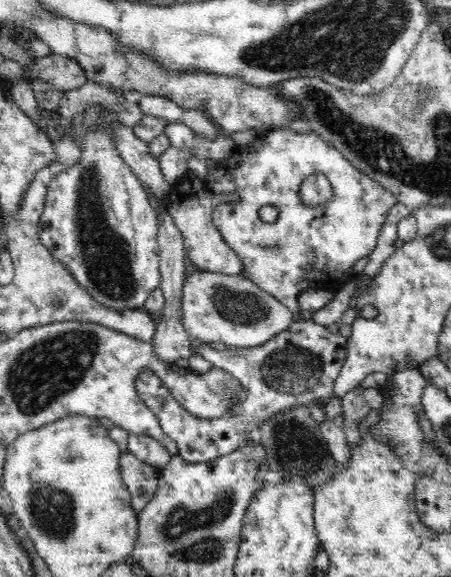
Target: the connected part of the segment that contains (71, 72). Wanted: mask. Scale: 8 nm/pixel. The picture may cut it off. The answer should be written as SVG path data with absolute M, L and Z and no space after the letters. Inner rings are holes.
M54 53L38 59L28 72L23 71L23 77L30 83L34 79L46 81L63 92L78 89L88 82L84 70L74 58Z

